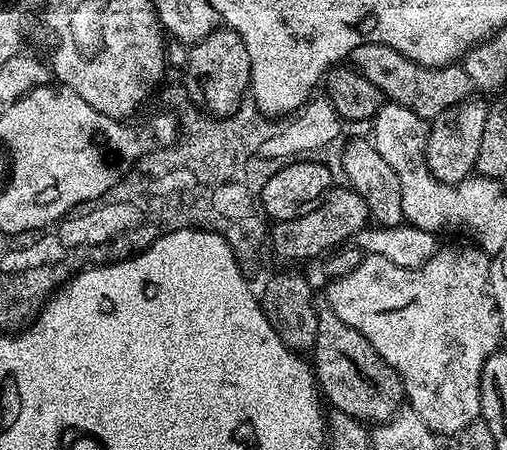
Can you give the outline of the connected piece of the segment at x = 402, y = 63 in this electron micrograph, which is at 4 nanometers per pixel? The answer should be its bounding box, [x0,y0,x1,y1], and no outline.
[349,42,473,120]

